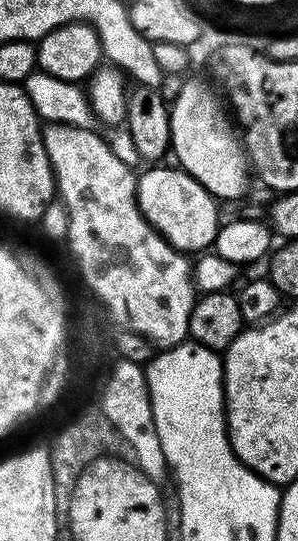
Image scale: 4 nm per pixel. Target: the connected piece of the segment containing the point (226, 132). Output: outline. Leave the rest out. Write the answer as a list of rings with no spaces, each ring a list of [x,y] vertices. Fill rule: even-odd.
[[[188,78],[184,82],[179,95],[170,104],[171,151],[179,158],[178,166],[192,175],[216,200],[239,199],[247,191],[249,160],[220,96],[216,95],[195,79]]]

